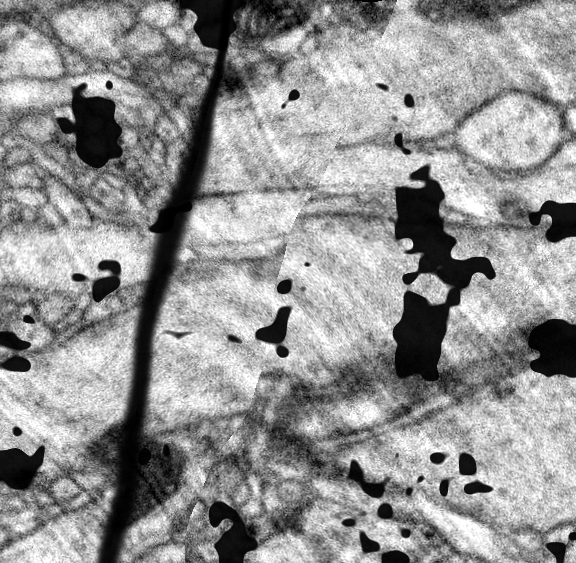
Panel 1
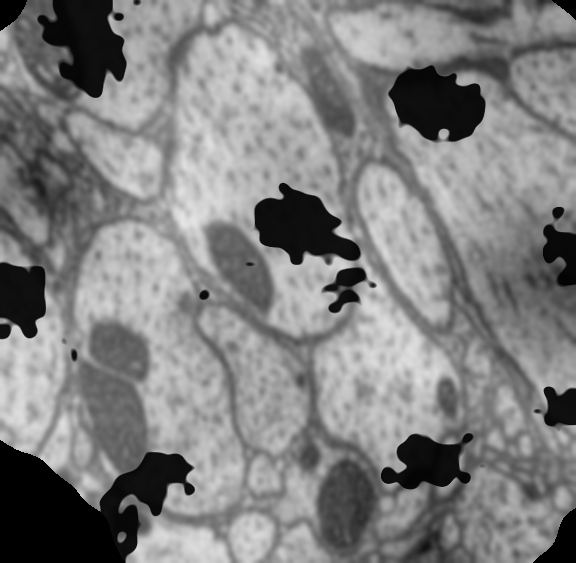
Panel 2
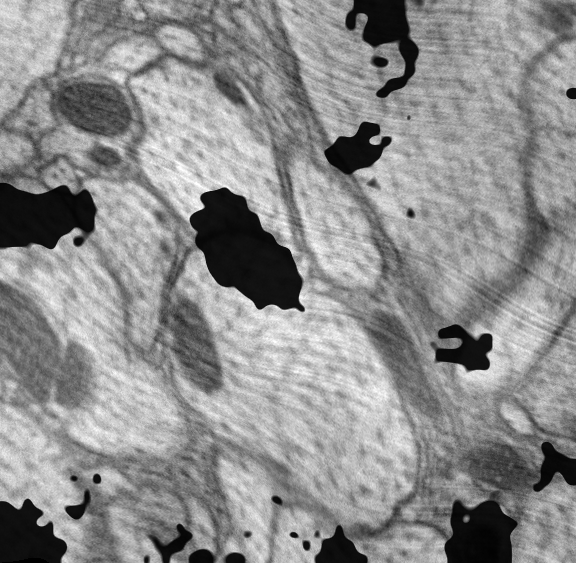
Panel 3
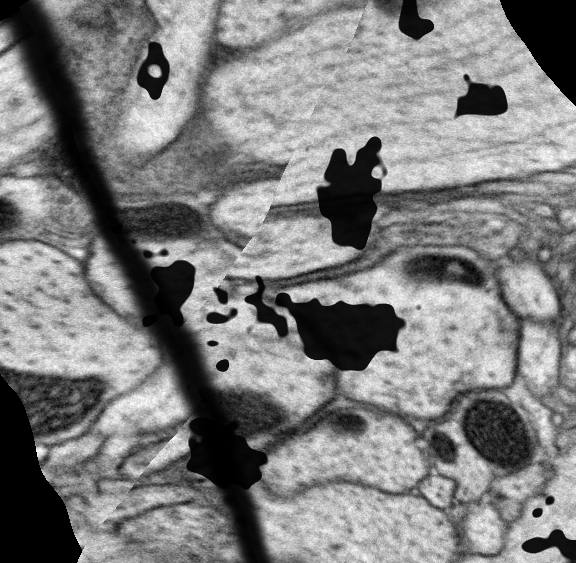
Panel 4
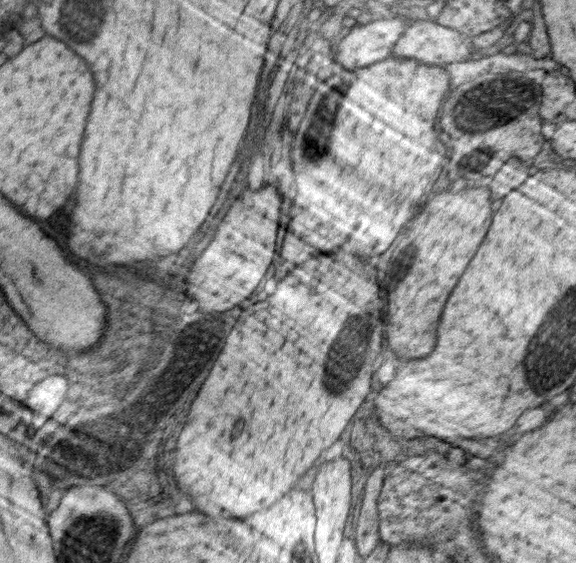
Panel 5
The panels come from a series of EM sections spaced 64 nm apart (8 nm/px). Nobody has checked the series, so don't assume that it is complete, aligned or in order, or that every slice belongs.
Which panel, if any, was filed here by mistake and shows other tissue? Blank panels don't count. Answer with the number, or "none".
1

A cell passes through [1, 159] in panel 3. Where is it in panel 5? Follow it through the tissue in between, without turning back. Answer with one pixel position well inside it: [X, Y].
[573, 139]

